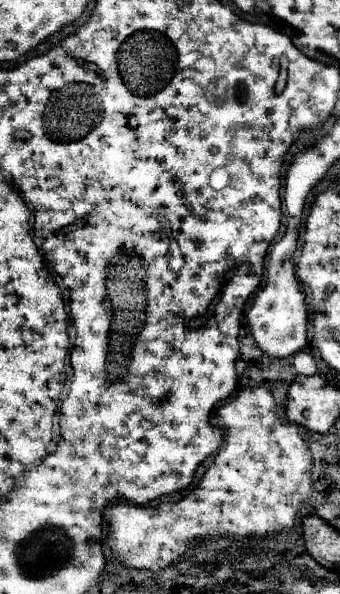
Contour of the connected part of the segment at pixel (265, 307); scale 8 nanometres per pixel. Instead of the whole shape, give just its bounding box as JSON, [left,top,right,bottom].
[248,245,308,359]

